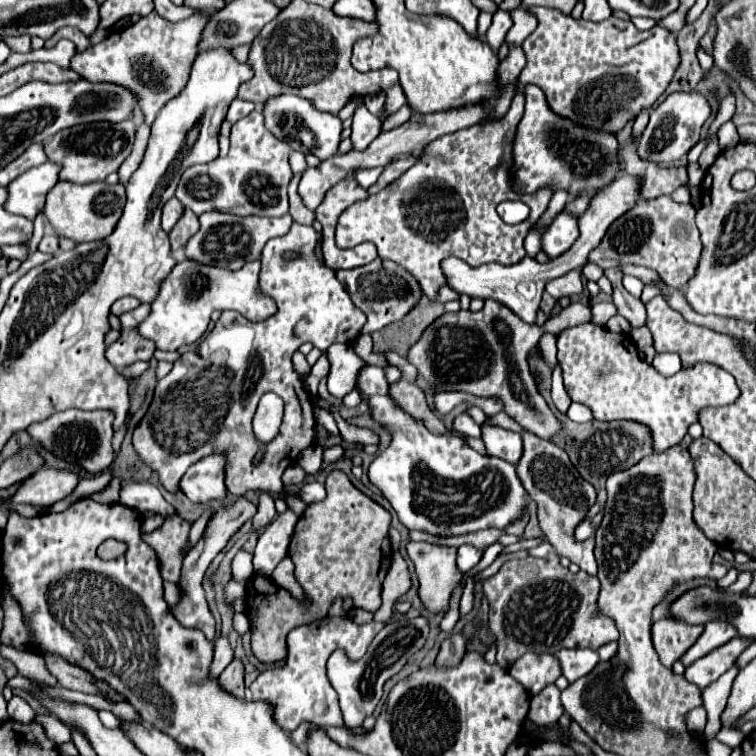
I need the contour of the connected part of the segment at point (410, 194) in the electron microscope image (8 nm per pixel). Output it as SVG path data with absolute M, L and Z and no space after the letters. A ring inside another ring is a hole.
M516 94L512 100L512 106L504 118L498 122L492 122L490 126L472 126L464 128L460 132L452 132L446 136L436 138L436 142L430 142L426 146L426 152L422 158L406 170L400 180L386 186L378 194L370 194L364 198L364 202L354 202L340 214L338 226L336 226L336 244L340 248L354 248L362 242L372 242L378 248L378 256L382 260L392 260L398 266L404 266L422 286L422 292L432 298L438 290L438 286L444 286L444 276L440 270L440 262L448 256L462 258L470 266L480 266L486 262L498 262L498 264L516 264L526 256L524 250L524 238L530 230L530 226L540 218L540 214L546 210L552 192L550 190L538 190L536 194L520 194L514 192L510 186L510 162L512 162L512 138L516 132L516 124L520 122L524 112L524 96ZM504 200L520 200L526 206L530 206L530 216L520 224L506 224L498 212L496 206Z

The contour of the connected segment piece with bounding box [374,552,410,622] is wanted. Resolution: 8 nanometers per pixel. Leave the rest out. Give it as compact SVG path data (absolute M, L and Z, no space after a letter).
M394 552L392 556L392 566L386 574L384 580L384 590L382 590L382 608L374 614L376 622L386 622L390 612L392 612L392 604L410 588L410 574L406 568L406 562L402 558L400 552Z

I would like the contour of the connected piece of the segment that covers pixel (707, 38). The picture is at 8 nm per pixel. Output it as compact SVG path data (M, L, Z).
M713 19L708 32L701 38L700 45L710 54L713 53L713 42L716 36L716 22Z

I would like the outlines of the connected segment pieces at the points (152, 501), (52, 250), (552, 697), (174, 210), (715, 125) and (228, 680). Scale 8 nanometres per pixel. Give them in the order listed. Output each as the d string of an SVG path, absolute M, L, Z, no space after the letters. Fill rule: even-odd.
M134 482L126 484L120 490L120 504L128 506L136 512L156 512L162 516L173 514L173 506L167 505L164 498L160 496L159 489L148 482Z
M44 236L44 240L38 244L38 250L46 252L46 254L56 254L60 250L58 238L56 236Z
M546 686L546 690L532 696L528 718L540 726L556 724L564 713L560 697L561 691L556 686Z
M170 198L164 208L162 208L162 230L170 232L172 226L178 222L178 218L182 216L182 204L176 198Z
M726 96L726 98L722 100L722 106L720 106L720 110L718 110L718 116L714 116L714 120L710 122L706 134L714 134L714 136L716 136L718 128L732 118L734 110L736 110L736 106L734 106L734 96Z
M232 660L226 666L226 670L218 676L218 682L220 682L222 690L232 694L234 698L244 700L244 668L242 668L240 660Z

